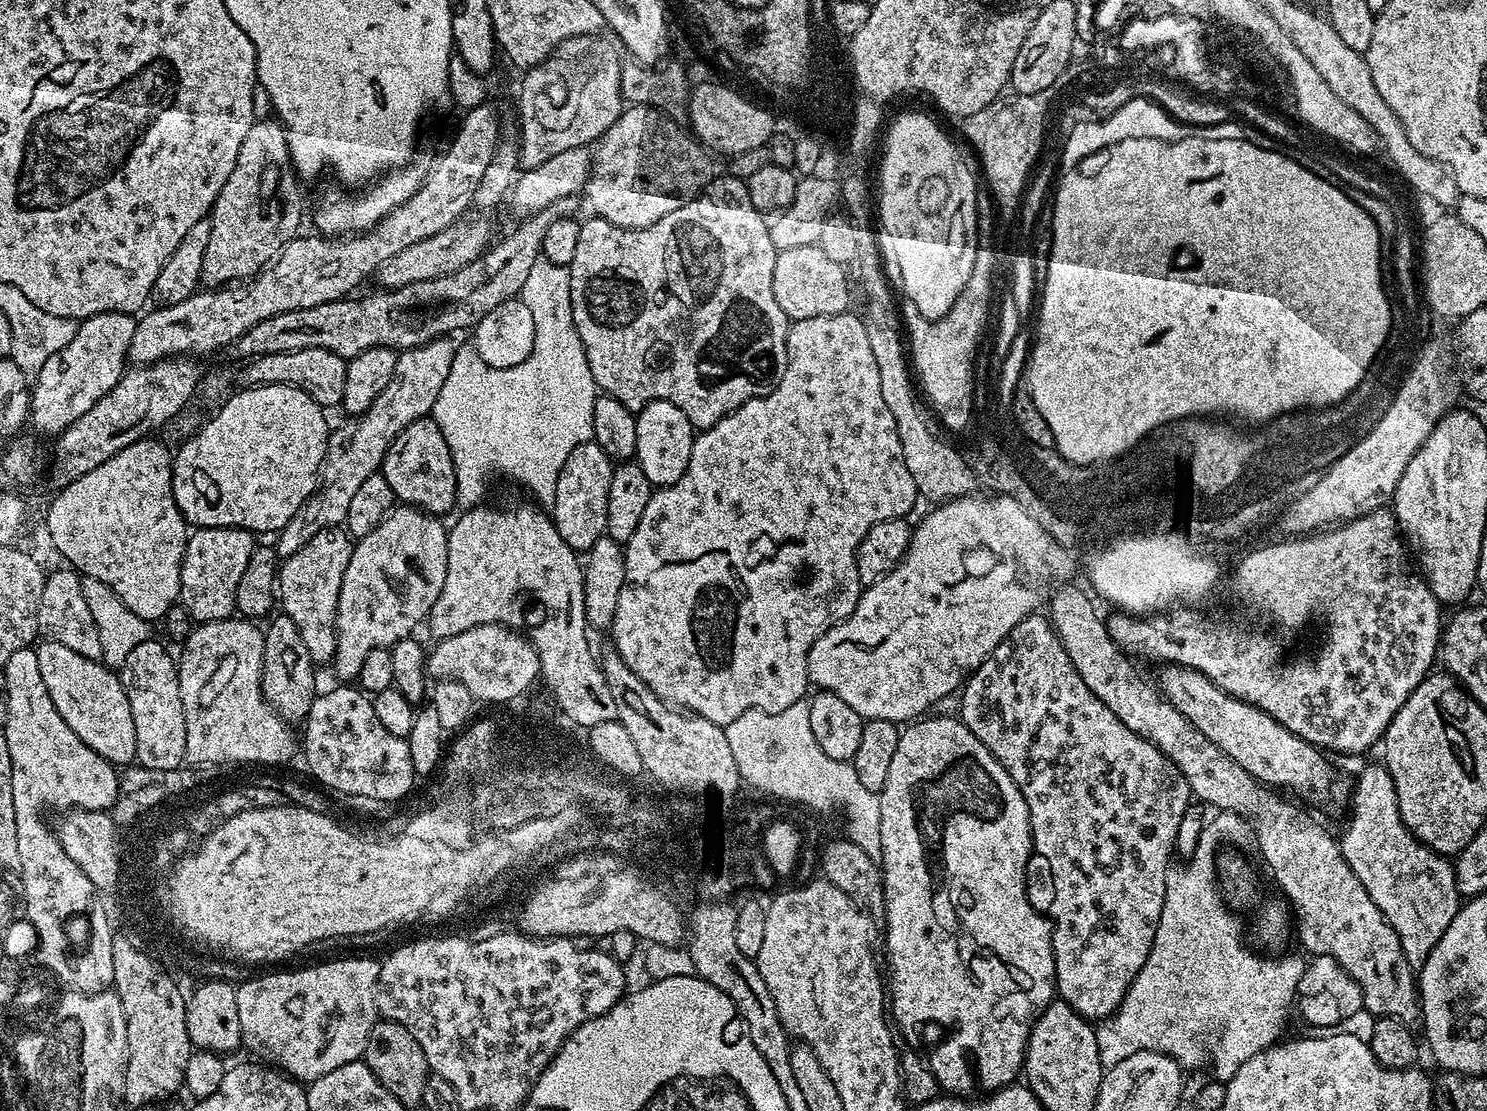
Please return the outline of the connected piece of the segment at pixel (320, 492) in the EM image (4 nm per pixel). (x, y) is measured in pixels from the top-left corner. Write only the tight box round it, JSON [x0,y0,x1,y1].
[274,338,457,558]

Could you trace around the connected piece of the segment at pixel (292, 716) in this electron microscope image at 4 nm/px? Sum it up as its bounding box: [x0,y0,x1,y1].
[260,615,318,726]

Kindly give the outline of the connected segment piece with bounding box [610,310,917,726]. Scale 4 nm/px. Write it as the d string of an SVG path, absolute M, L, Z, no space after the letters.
M849 310L842 314L834 314L833 316L797 320L789 327L788 341L786 342L786 374L782 374L782 382L778 382L778 386L770 394L746 402L738 410L726 414L726 418L722 418L714 426L703 429L693 439L692 449L690 450L690 462L686 466L682 478L678 478L678 482L657 487L653 491L650 502L646 502L646 510L638 522L638 530L634 530L634 534L628 539L628 543L624 548L626 578L622 586L622 594L618 594L618 610L614 610L614 618L612 619L612 627L610 629L610 635L612 635L612 640L610 640L611 647L615 648L622 662L658 698L665 700L667 704L671 704L681 710L687 710L693 716L701 716L715 724L727 726L730 722L734 722L734 718L738 718L755 708L760 708L763 712L777 712L778 710L786 710L786 706L794 706L794 702L805 699L806 693L804 691L810 688L808 655L814 646L814 642L818 642L818 638L822 638L822 634L826 634L826 630L830 630L835 624L842 622L850 614L854 614L854 606L858 606L858 598L862 591L862 585L858 578L856 551L862 542L862 538L866 538L866 534L878 522L904 518L907 512L914 506L917 490L914 486L914 478L910 478L910 470L906 470L906 458L902 458L902 442L898 442L898 426L894 426L894 414L890 414L890 409L886 406L886 401L882 399L882 378L878 378L878 362L874 362L874 350L870 350L870 338L868 337L869 325L867 323L863 324L855 316L854 312Z

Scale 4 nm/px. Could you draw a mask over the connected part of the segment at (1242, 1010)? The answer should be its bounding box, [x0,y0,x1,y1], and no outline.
[1095,812,1305,1078]

